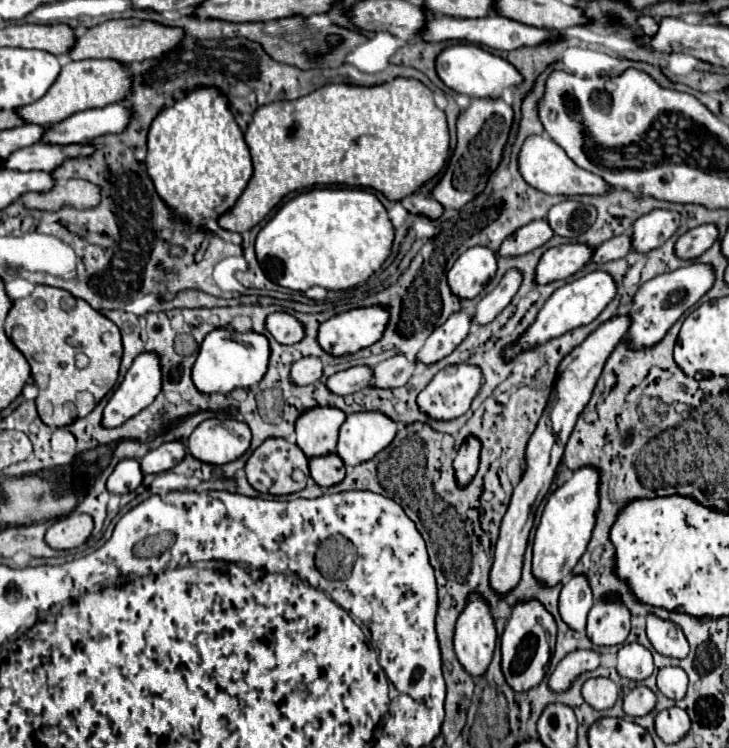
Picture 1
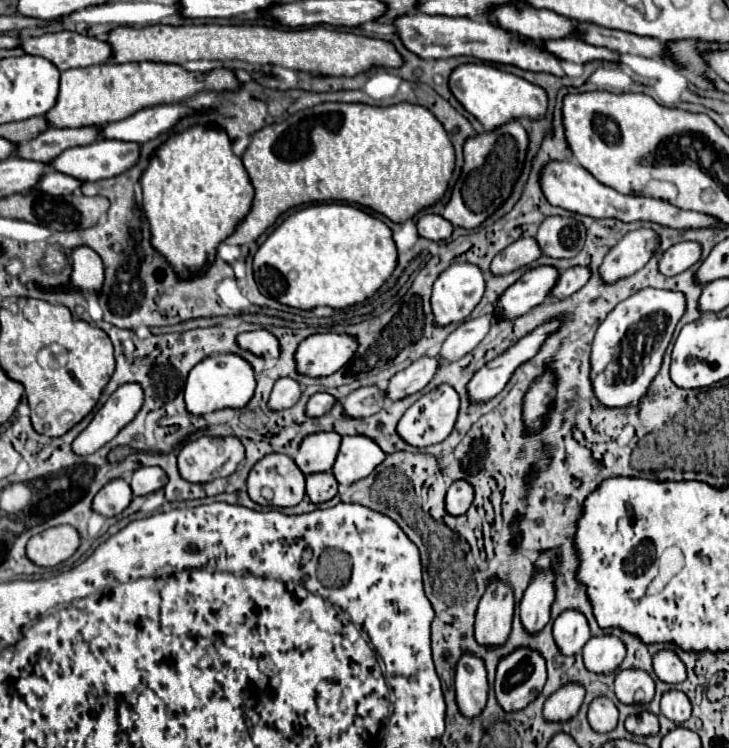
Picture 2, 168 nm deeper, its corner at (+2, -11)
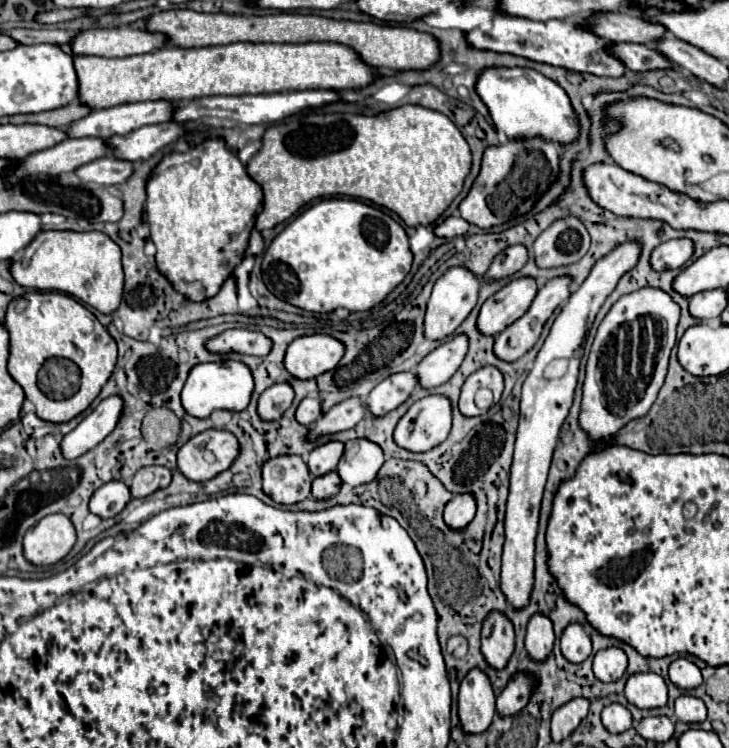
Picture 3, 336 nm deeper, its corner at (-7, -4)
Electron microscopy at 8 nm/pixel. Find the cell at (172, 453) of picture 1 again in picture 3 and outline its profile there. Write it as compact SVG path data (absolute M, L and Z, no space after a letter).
M145 466L135 472L133 482L129 486L131 498L145 498L155 490L167 488L171 482L171 472L165 466Z

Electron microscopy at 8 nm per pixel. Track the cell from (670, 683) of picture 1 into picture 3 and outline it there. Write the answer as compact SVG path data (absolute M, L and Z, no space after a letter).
M683 694L675 702L675 716L677 716L677 720L681 720L685 724L703 722L707 718L707 708L705 708L703 700Z

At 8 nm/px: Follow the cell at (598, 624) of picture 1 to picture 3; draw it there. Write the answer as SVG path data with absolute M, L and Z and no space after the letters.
M619 648L599 650L593 658L593 674L601 682L617 682L627 670L627 656Z

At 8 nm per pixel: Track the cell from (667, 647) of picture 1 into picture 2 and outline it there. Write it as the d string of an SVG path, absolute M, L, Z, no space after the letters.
M662 649L652 657L654 663L654 673L658 675L660 681L666 683L680 683L686 679L686 667L672 649Z

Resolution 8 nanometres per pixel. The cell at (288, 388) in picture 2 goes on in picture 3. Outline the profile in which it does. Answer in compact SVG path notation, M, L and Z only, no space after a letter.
M273 384L267 388L257 402L257 414L261 420L277 420L293 402L293 388L289 384Z

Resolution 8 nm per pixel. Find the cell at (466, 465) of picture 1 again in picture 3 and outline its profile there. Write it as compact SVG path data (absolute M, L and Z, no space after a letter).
M457 494L453 496L443 512L443 520L451 530L461 530L465 528L473 516L475 516L475 500L469 494Z

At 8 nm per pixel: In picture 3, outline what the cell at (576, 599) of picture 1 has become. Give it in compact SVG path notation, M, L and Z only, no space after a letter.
M571 624L569 628L565 628L561 636L561 652L573 664L581 664L591 656L591 640L579 624Z

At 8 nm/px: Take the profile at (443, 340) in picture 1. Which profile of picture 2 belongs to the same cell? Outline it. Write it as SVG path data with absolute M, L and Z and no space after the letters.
M424 355L418 361L414 361L404 371L396 373L386 389L386 395L390 399L402 399L406 395L412 395L416 391L422 391L434 377L434 373L440 367L440 359L432 355Z

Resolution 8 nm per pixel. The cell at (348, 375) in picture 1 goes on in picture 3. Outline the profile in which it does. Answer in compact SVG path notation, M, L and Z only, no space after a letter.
M305 398L295 410L295 420L303 426L313 424L313 420L317 420L317 416L321 416L321 402L315 398Z

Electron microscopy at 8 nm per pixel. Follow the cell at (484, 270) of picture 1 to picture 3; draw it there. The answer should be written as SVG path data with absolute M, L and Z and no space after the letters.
M449 268L433 286L431 298L427 302L425 322L423 322L423 334L429 340L445 340L449 334L457 330L457 326L469 316L473 306L477 304L477 292L479 292L479 278L465 270L465 268Z

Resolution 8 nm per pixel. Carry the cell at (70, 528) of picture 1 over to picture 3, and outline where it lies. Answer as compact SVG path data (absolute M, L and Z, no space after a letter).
M49 514L41 518L23 538L23 556L35 566L59 562L73 548L77 536L65 514Z

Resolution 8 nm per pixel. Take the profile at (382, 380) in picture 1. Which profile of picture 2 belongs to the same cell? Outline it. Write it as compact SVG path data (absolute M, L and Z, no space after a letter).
M368 385L368 387L360 387L356 391L352 391L346 401L344 401L344 413L350 417L368 417L378 413L384 407L384 389L376 387L376 385Z

